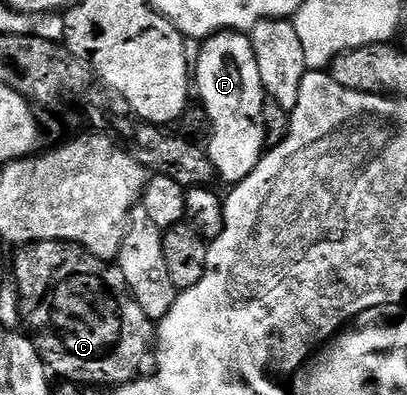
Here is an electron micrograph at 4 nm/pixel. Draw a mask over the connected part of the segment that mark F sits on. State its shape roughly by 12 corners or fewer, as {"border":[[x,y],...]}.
{"border":[[246,33],[202,39],[193,62],[227,184],[259,163],[265,91]]}

